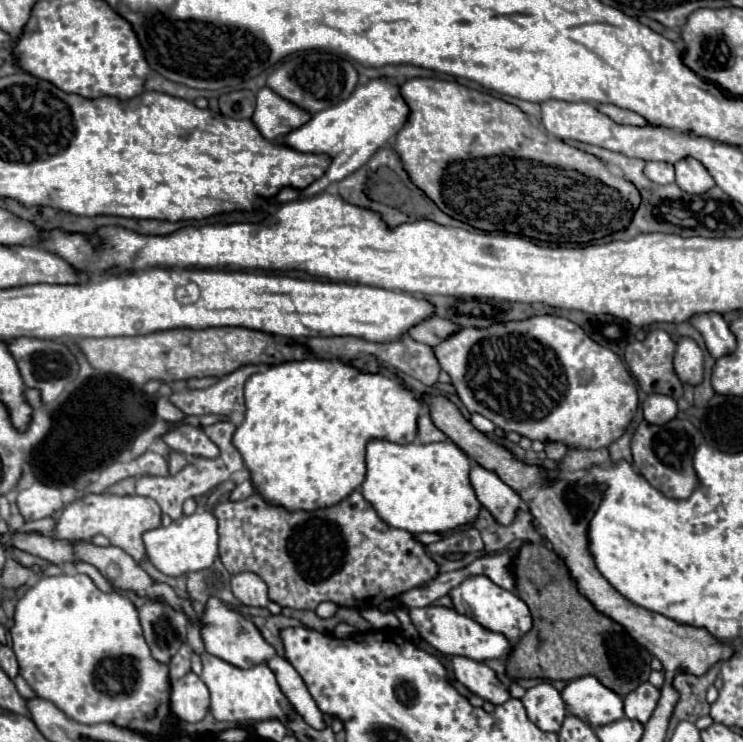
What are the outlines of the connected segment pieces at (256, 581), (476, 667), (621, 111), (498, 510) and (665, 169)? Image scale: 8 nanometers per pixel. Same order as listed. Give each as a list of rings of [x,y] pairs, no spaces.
[[[239,572],[231,576],[231,592],[245,606],[265,606],[273,614],[281,614],[281,606],[269,602],[267,584],[253,572]]]
[[[453,656],[451,666],[455,672],[455,678],[463,686],[467,686],[473,694],[481,696],[483,700],[489,700],[493,704],[501,704],[511,698],[509,690],[497,680],[495,672],[487,664],[475,662],[465,656]]]
[[[599,104],[597,106],[603,114],[609,114],[609,118],[613,118],[617,124],[629,124],[629,126],[649,126],[649,122],[639,116],[637,112],[625,110],[625,108],[617,108],[613,104]]]
[[[473,464],[469,472],[469,482],[477,494],[477,500],[497,518],[499,524],[511,524],[515,512],[521,504],[519,494],[509,488],[493,470]]]
[[[645,162],[643,174],[645,174],[651,182],[655,182],[655,184],[675,182],[673,164],[667,164],[667,162]]]

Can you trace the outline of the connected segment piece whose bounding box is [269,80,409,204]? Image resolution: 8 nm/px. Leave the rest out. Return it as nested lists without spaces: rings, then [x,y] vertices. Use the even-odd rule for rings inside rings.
[[[369,80],[367,84],[357,86],[347,100],[313,114],[309,122],[285,134],[283,144],[297,152],[327,154],[331,158],[331,164],[325,170],[325,174],[317,178],[313,184],[309,184],[307,188],[303,190],[281,188],[277,196],[269,198],[269,204],[285,204],[291,200],[321,194],[331,182],[339,182],[341,178],[353,174],[353,170],[359,170],[373,156],[377,148],[381,148],[385,142],[389,142],[391,136],[397,134],[397,130],[401,130],[407,114],[409,108],[405,106],[405,100],[399,94],[399,86],[397,84],[391,86],[385,80]]]

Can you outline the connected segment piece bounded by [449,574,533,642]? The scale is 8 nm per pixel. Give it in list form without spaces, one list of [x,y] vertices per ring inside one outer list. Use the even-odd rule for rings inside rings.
[[[483,574],[465,578],[459,586],[455,586],[455,588],[449,590],[449,598],[451,598],[451,602],[453,602],[455,612],[473,618],[475,622],[479,622],[479,624],[485,626],[487,630],[505,634],[511,642],[517,642],[517,640],[519,640],[523,634],[527,634],[527,632],[531,630],[531,626],[533,626],[533,622],[531,622],[531,612],[529,612],[527,604],[525,604],[515,592],[509,592],[509,590],[497,586],[495,582],[491,582],[491,580],[489,580],[487,576],[483,576]]]

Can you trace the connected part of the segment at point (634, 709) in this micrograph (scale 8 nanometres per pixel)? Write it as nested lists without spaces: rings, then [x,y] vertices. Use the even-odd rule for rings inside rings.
[[[643,682],[625,698],[627,718],[645,724],[651,718],[657,702],[659,702],[659,688],[655,688],[651,682]]]

